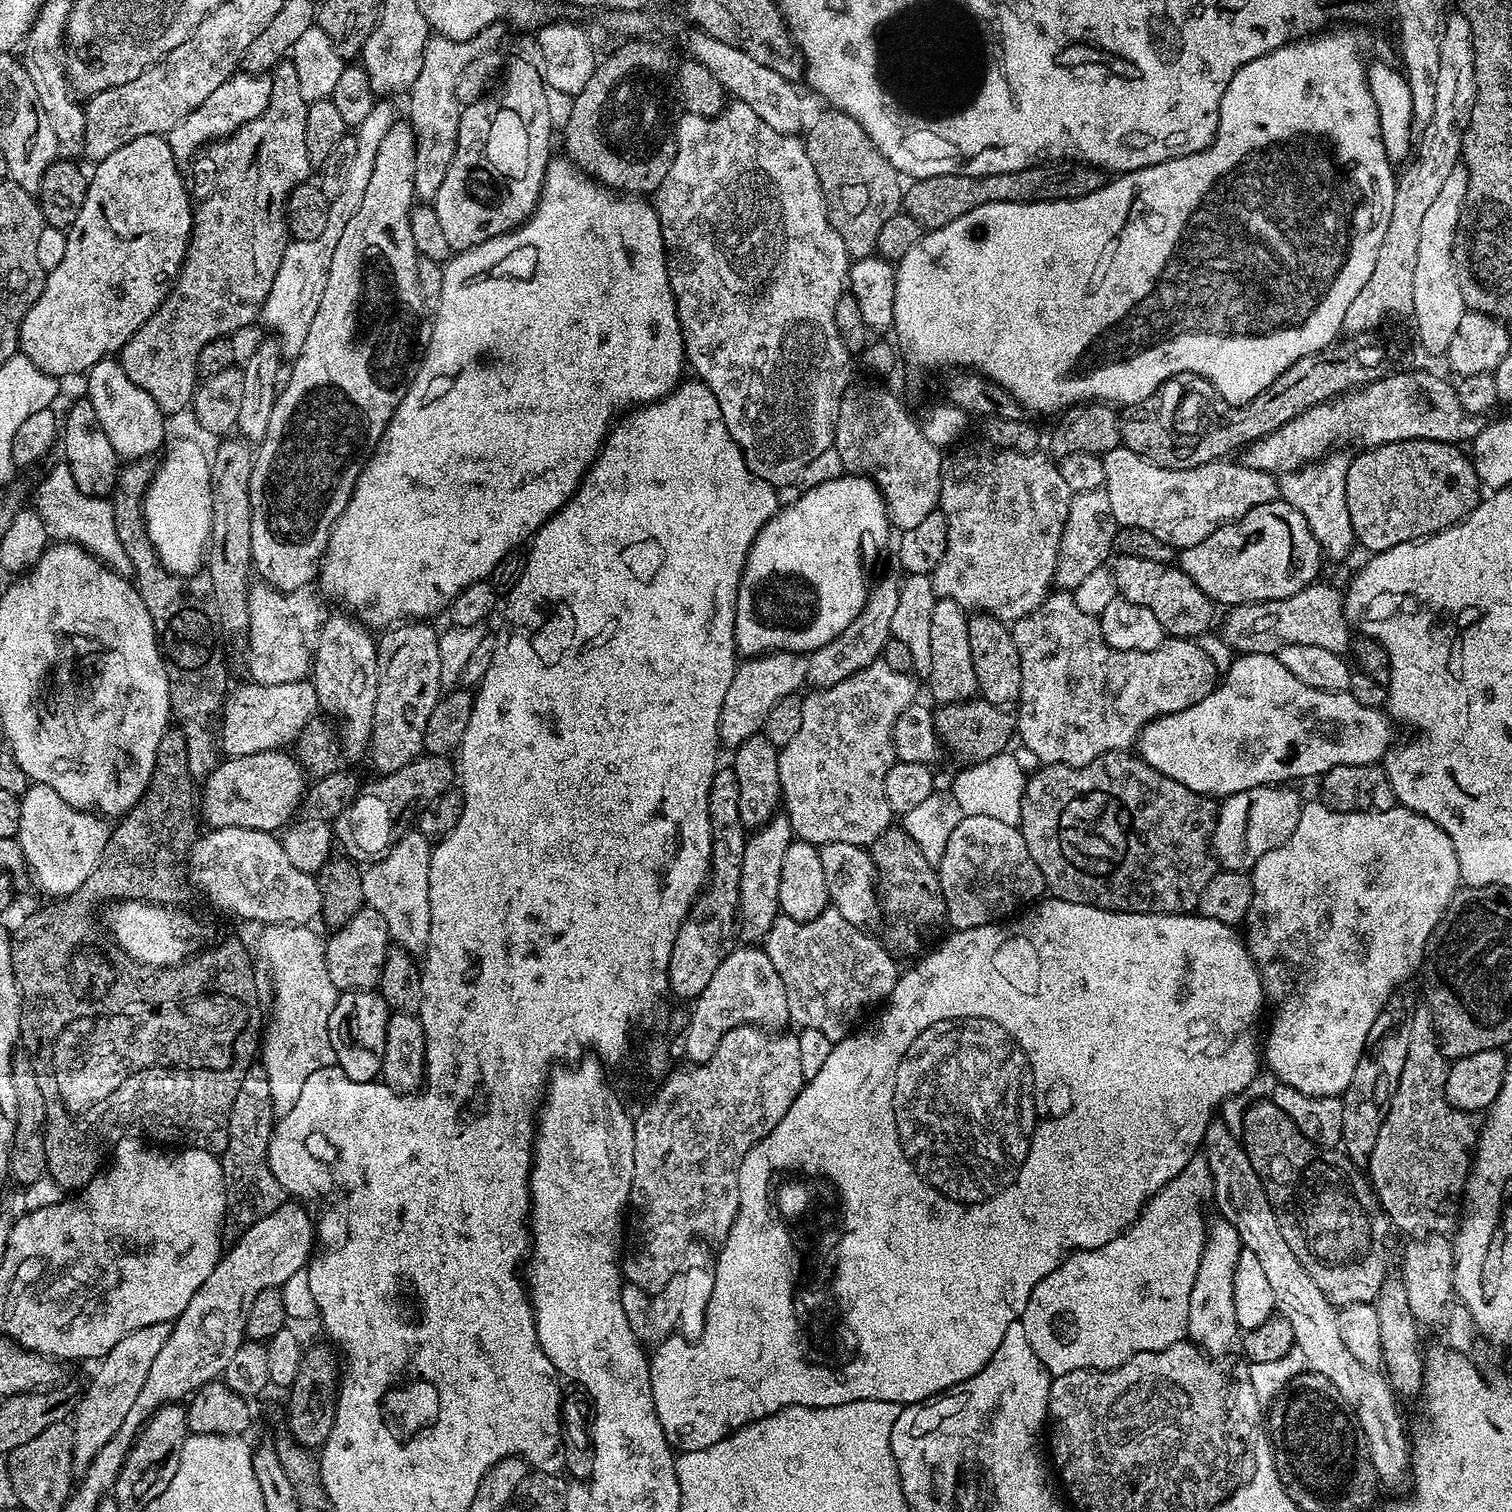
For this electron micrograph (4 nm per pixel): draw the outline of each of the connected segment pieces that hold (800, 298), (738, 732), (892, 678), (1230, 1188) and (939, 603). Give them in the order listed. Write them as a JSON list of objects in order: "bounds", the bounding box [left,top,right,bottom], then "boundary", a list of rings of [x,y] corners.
[{"bounds":[654,102,853,490],"boundary":[[[739,102],[729,103],[724,111],[711,118],[684,114],[681,120],[679,117],[676,129],[674,166],[670,166],[670,174],[662,178],[660,189],[654,194],[654,207],[660,219],[667,252],[670,290],[676,299],[680,326],[684,330],[684,355],[691,371],[693,368],[696,371],[693,373],[704,381],[714,398],[718,398],[722,418],[734,442],[738,442],[752,475],[762,478],[777,490],[783,489],[783,484],[796,484],[806,466],[818,454],[833,447],[838,426],[838,406],[842,402],[842,394],[850,387],[853,379],[853,357],[838,334],[834,314],[838,298],[846,292],[850,257],[846,242],[838,238],[838,230],[834,230],[828,217],[822,186],[818,182],[818,174],[814,174],[814,162],[810,162],[803,139],[796,134],[787,136],[766,126],[766,122],[762,122],[762,118],[758,118],[750,106]]]},{"bounds":[718,652,808,750],"boundary":[[[767,652],[764,656],[753,656],[745,659],[743,662],[737,663],[736,673],[734,678],[730,682],[730,690],[726,690],[726,698],[722,698],[722,714],[720,715],[720,721],[718,722],[718,734],[720,735],[721,745],[725,749],[734,750],[742,742],[746,742],[746,738],[757,735],[763,729],[766,718],[770,714],[770,710],[774,710],[774,706],[778,706],[778,702],[782,702],[782,698],[787,696],[797,695],[801,690],[800,687],[805,687],[806,684],[806,670],[808,669],[807,659],[799,652]]]},{"bounds":[778,659,917,846],"boundary":[[[879,659],[842,682],[809,691],[809,696],[803,697],[802,727],[785,748],[779,749],[778,758],[782,808],[799,839],[817,846],[830,842],[871,846],[884,831],[893,827],[894,813],[886,798],[886,776],[897,762],[892,741],[894,722],[898,722],[898,714],[917,699],[912,678],[909,673],[890,670],[890,666]]]},{"bounds":[1202,1124,1410,1488],"boundary":[[[1209,1124],[1202,1145],[1203,1155],[1209,1162],[1210,1174],[1213,1175],[1211,1199],[1216,1202],[1215,1211],[1238,1230],[1243,1251],[1254,1254],[1266,1274],[1270,1291],[1274,1293],[1274,1309],[1294,1330],[1296,1339],[1295,1351],[1304,1355],[1309,1369],[1334,1382],[1338,1386],[1338,1394],[1348,1404],[1353,1416],[1360,1423],[1362,1434],[1368,1443],[1368,1449],[1374,1462],[1377,1481],[1388,1488],[1405,1487],[1410,1476],[1410,1438],[1404,1434],[1404,1420],[1396,1409],[1397,1397],[1386,1379],[1383,1371],[1362,1366],[1338,1334],[1337,1309],[1314,1286],[1310,1274],[1302,1270],[1298,1258],[1294,1258],[1294,1250],[1282,1238],[1282,1230],[1278,1230],[1278,1218],[1274,1218],[1274,1210],[1270,1206],[1270,1198],[1266,1198],[1266,1190],[1254,1174],[1254,1166],[1250,1166],[1250,1158],[1244,1153],[1243,1143],[1224,1124]]]},{"bounds":[926,599,977,705],"boundary":[[[937,599],[934,614],[930,614],[930,670],[926,680],[928,692],[937,705],[971,700],[977,695],[974,662],[970,658],[968,616],[953,600]]]}]

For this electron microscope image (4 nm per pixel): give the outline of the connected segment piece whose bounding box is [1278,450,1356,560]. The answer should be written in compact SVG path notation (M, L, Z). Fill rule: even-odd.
M1333 450L1323 460L1317 460L1315 464L1305 464L1296 472L1283 473L1278 480L1279 499L1294 506L1294 510L1298 510L1302 518L1306 518L1306 526L1310 526L1314 538L1320 543L1321 553L1332 560L1342 559L1356 544L1354 526L1350 526L1350 506L1346 504L1346 470L1350 456L1344 452L1347 451Z

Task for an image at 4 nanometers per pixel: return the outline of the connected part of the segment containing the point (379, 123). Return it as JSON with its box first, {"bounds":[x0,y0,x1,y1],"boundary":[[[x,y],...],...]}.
{"bounds":[259,102,398,358],"boundary":[[[377,102],[370,110],[370,114],[366,114],[366,118],[362,118],[362,122],[355,125],[354,135],[358,152],[354,154],[354,163],[346,182],[342,186],[342,194],[338,194],[338,198],[334,198],[328,205],[329,220],[323,227],[322,234],[313,241],[292,240],[282,254],[278,274],[274,274],[274,286],[270,286],[270,294],[266,294],[266,302],[260,310],[259,319],[262,324],[264,320],[265,326],[272,331],[269,333],[279,340],[285,357],[294,358],[300,352],[300,347],[294,346],[294,342],[298,342],[300,334],[288,334],[288,330],[304,330],[304,328],[310,330],[310,322],[314,322],[314,314],[318,314],[318,306],[322,306],[322,290],[326,290],[326,278],[330,270],[330,258],[334,258],[334,246],[338,246],[338,238],[342,238],[342,230],[346,230],[346,222],[350,222],[350,218],[358,210],[358,205],[362,202],[362,194],[366,194],[366,186],[370,182],[370,174],[374,170],[374,158],[378,154],[378,146],[382,146],[382,138],[386,138],[386,134],[392,129],[392,125],[397,123],[398,116],[388,104],[391,103]]]}

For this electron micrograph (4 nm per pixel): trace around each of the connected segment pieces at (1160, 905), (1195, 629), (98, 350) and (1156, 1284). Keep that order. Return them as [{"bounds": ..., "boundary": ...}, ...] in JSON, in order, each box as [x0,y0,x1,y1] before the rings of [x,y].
[{"bounds":[1019,750,1218,916],"boundary":[[[1128,750],[1107,752],[1082,766],[1075,768],[1069,764],[1046,764],[1037,767],[1037,772],[1027,777],[1024,793],[1022,794],[1022,814],[1019,829],[1026,847],[1035,865],[1042,872],[1045,879],[1046,892],[1049,897],[1066,902],[1078,902],[1086,906],[1094,906],[1111,912],[1133,912],[1134,914],[1166,914],[1178,916],[1192,914],[1197,911],[1202,890],[1210,878],[1218,871],[1217,861],[1214,859],[1212,845],[1212,829],[1216,827],[1218,804],[1211,796],[1200,796],[1194,790],[1182,786],[1182,782],[1174,782],[1166,774],[1154,770],[1141,760],[1139,755]]]},{"bounds":[1111,555,1214,638],"boundary":[[[1117,555],[1111,565],[1114,582],[1123,599],[1146,606],[1162,622],[1165,633],[1172,638],[1195,638],[1205,635],[1212,624],[1214,602],[1179,568],[1171,563],[1156,564],[1145,558]]]},{"bounds":[19,136,192,378],"boundary":[[[164,136],[134,138],[134,142],[126,142],[126,146],[114,150],[114,154],[110,154],[110,158],[102,158],[93,168],[96,169],[90,172],[82,210],[78,214],[78,218],[74,218],[74,222],[66,230],[68,237],[66,255],[62,257],[59,266],[54,266],[54,270],[45,275],[42,294],[38,298],[38,302],[34,302],[34,306],[30,306],[20,327],[19,351],[26,358],[30,358],[30,362],[34,362],[34,366],[38,366],[38,370],[57,378],[76,376],[79,372],[80,375],[87,373],[88,369],[96,365],[99,360],[105,359],[109,354],[119,353],[125,342],[149,320],[154,314],[154,310],[158,310],[160,303],[167,298],[168,291],[176,283],[176,278],[180,274],[180,267],[184,265],[184,255],[188,253],[188,239],[192,236],[190,192],[186,187],[185,177],[184,180],[180,177],[181,165],[171,153],[171,148]]]},{"bounds":[1022,1209,1204,1377],"boundary":[[[1146,1209],[1140,1211],[1139,1218],[1129,1225],[1120,1236],[1106,1242],[1106,1246],[1085,1252],[1074,1252],[1065,1256],[1064,1261],[1054,1271],[1046,1274],[1046,1278],[1042,1278],[1042,1282],[1038,1286],[1034,1286],[1034,1290],[1030,1294],[1030,1302],[1026,1302],[1022,1323],[1026,1330],[1026,1338],[1030,1338],[1030,1346],[1034,1350],[1034,1354],[1038,1354],[1042,1366],[1053,1377],[1066,1374],[1070,1370],[1082,1370],[1083,1368],[1093,1370],[1117,1368],[1134,1354],[1157,1352],[1171,1344],[1179,1344],[1185,1339],[1190,1328],[1190,1317],[1193,1315],[1190,1310],[1190,1286],[1194,1286],[1194,1278],[1198,1274],[1198,1262],[1202,1258],[1204,1248],[1156,1248],[1156,1244],[1152,1244],[1152,1240],[1148,1240],[1148,1232],[1156,1232],[1156,1228],[1152,1228],[1152,1224],[1144,1224],[1144,1220],[1148,1220]]]}]

